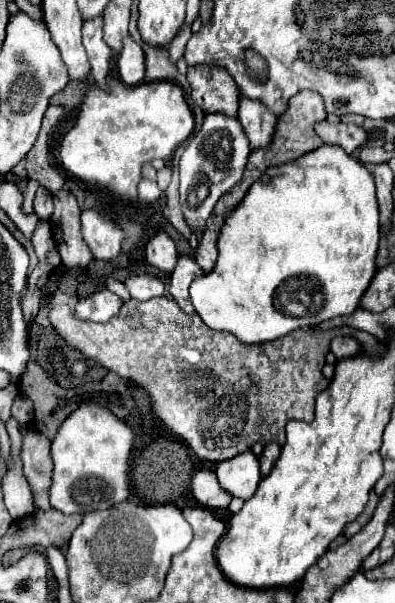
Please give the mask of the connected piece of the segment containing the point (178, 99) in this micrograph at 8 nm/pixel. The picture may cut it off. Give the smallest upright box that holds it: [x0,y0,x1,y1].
[60,76,194,198]

